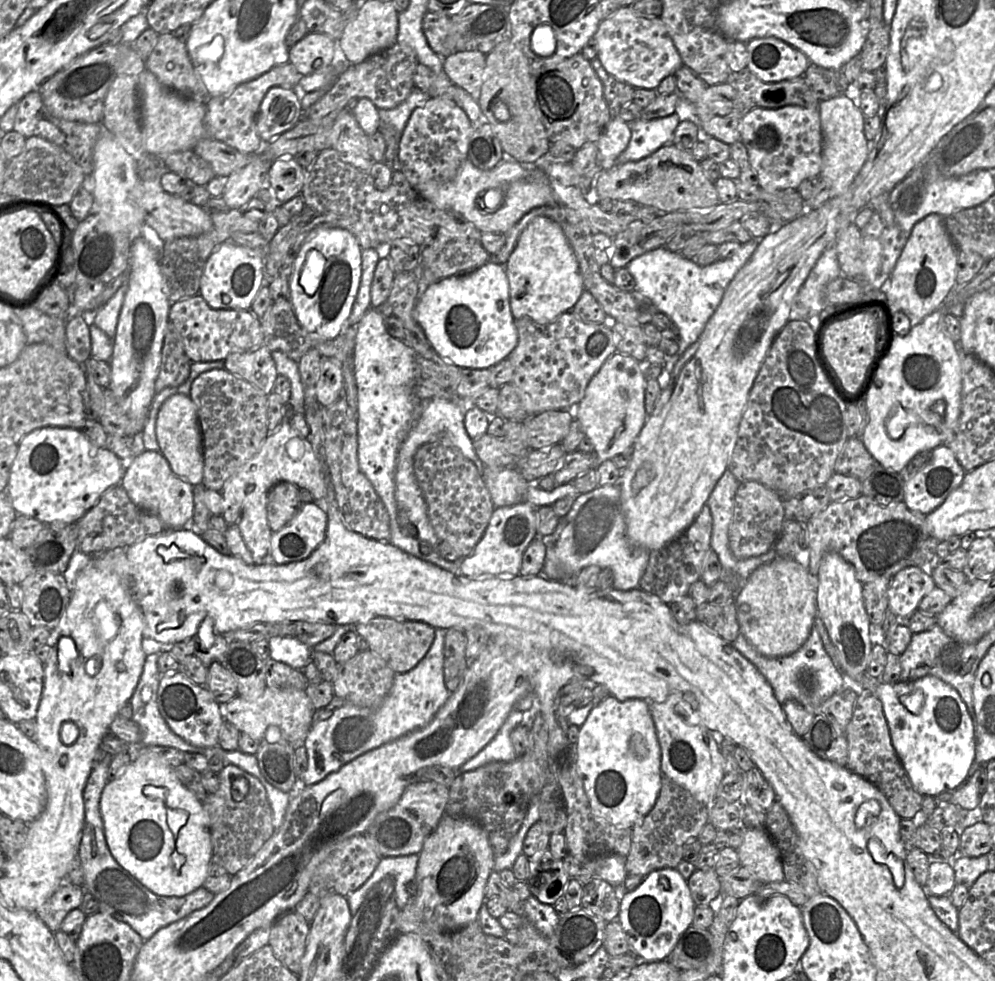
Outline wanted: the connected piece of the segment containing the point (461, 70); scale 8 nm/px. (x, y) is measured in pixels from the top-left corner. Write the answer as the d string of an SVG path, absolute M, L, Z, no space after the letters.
M473 50L457 52L443 58L445 74L455 85L467 91L476 100L481 93L486 56L478 50Z

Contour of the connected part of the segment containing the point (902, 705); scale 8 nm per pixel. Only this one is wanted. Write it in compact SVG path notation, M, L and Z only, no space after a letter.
M868 674L848 678L847 686L871 690L882 702L892 745L913 785L921 795L955 792L969 777L975 761L976 726L967 706L951 685L926 675L912 681L883 683Z

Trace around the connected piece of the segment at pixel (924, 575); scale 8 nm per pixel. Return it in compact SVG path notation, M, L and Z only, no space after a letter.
M908 566L891 578L888 587L888 609L901 620L918 610L919 603L936 587L928 569Z

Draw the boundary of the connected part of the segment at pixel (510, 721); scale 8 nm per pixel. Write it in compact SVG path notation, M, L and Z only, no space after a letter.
M513 709L494 738L474 757L456 770L457 774L476 770L492 762L511 762L517 758L511 732L521 725L523 712Z

